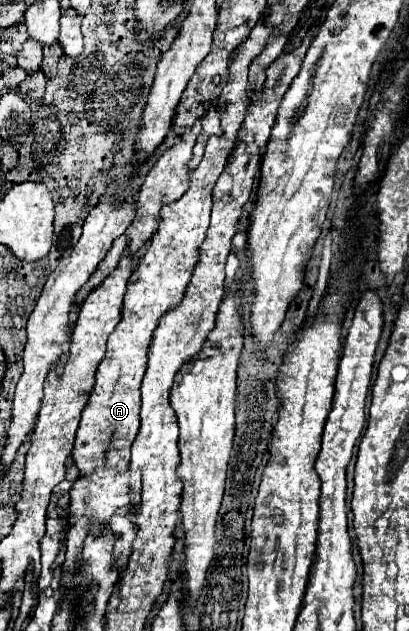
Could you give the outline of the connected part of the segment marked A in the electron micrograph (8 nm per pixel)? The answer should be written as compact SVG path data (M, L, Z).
M264 16L260 22L252 28L250 36L236 48L230 66L230 78L222 90L220 96L220 126L222 134L212 136L206 144L206 152L198 168L192 172L190 188L186 194L172 202L164 204L160 210L160 226L156 234L152 236L152 244L148 252L140 258L138 268L128 280L128 292L124 296L124 308L122 308L122 320L116 326L116 330L108 336L108 348L106 356L98 366L96 372L96 384L90 392L90 400L82 412L80 428L76 434L74 444L74 462L82 470L82 480L76 480L70 496L70 530L68 530L68 542L66 542L66 566L78 568L82 564L82 542L88 534L88 526L92 520L108 524L112 532L118 536L116 540L116 566L118 570L126 566L130 556L132 540L136 538L136 526L132 524L132 506L130 504L130 488L140 490L140 478L136 474L128 474L130 464L130 446L138 434L140 428L140 384L146 372L146 354L152 342L152 332L156 330L156 324L164 316L164 312L172 310L176 304L180 304L180 298L184 296L184 290L190 282L196 258L198 258L198 246L202 244L208 224L210 224L210 208L212 208L212 188L224 170L228 152L232 150L236 142L236 134L240 130L240 124L244 120L246 108L250 104L248 100L248 66L250 62L262 52L262 48L268 42L268 28L264 28Z

